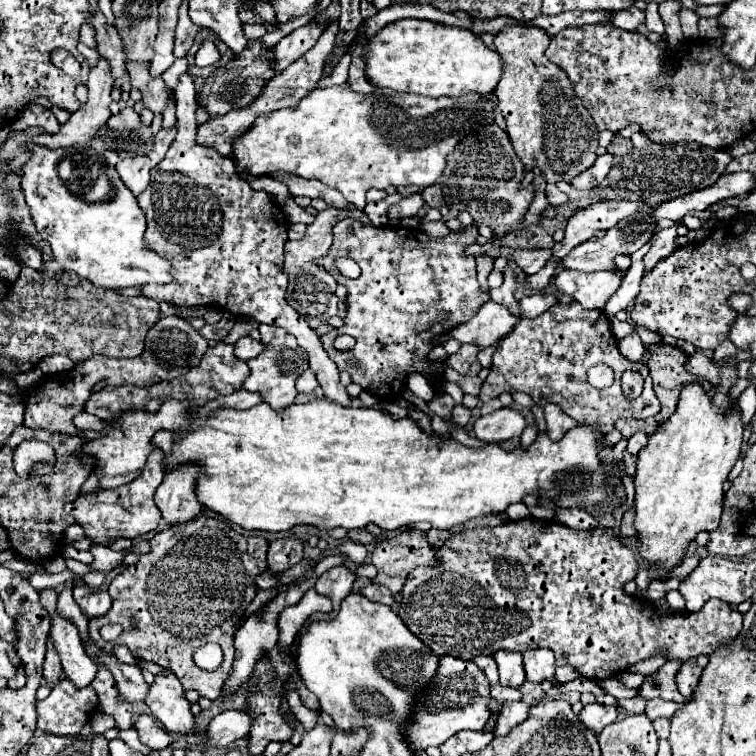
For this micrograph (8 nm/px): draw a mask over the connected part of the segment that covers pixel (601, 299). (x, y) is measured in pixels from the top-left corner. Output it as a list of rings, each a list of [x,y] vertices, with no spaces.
[[[561,270],[555,278],[559,292],[569,294],[587,310],[603,310],[607,300],[619,290],[623,276],[615,270],[599,272],[573,272]]]

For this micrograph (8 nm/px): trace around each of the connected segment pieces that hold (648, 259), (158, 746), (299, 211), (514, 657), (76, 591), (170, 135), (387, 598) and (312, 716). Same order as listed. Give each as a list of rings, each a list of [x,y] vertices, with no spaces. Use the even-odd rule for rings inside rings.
[[[671,226],[671,228],[665,228],[665,230],[659,230],[655,234],[655,240],[651,244],[651,250],[647,252],[647,256],[643,258],[645,262],[645,270],[651,270],[659,260],[667,258],[669,254],[675,252],[675,236],[677,236],[677,226]]]
[[[139,716],[135,722],[135,728],[139,732],[139,740],[149,750],[163,750],[173,742],[173,736],[167,734],[161,726],[157,726],[153,716]]]
[[[294,198],[287,200],[284,206],[281,207],[283,212],[288,216],[287,219],[291,224],[303,223],[305,225],[310,225],[313,223],[315,216],[310,215],[305,211],[304,208],[298,206]]]
[[[499,650],[493,654],[497,666],[499,666],[499,682],[503,686],[519,688],[525,682],[525,670],[523,670],[523,658],[519,652]]]
[[[75,586],[73,588],[73,598],[79,604],[81,612],[85,614],[85,618],[89,618],[89,620],[105,616],[111,608],[111,596],[105,590],[99,590],[97,594],[91,594],[89,586]]]
[[[173,126],[173,128],[169,128],[169,130],[159,130],[157,134],[155,134],[155,152],[159,154],[159,158],[163,158],[165,156],[165,152],[169,150],[169,146],[171,146],[171,142],[175,140],[175,134],[177,134],[177,126]]]
[[[367,584],[365,588],[361,588],[361,594],[369,600],[375,600],[375,602],[381,602],[381,604],[387,604],[387,606],[393,606],[393,608],[397,606],[395,600],[393,600],[393,594],[379,584]]]
[[[287,688],[287,700],[289,700],[291,712],[297,716],[297,720],[303,724],[303,728],[309,732],[309,730],[317,724],[317,712],[307,710],[305,706],[301,706],[299,694],[297,694],[297,690],[293,690],[293,688]]]

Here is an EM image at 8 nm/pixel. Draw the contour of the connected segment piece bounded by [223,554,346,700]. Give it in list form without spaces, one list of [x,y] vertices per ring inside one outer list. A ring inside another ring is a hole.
[[[341,554],[330,555],[322,559],[322,561],[317,563],[316,569],[309,580],[305,580],[305,582],[301,582],[301,584],[289,584],[287,590],[279,592],[277,598],[273,598],[271,602],[267,602],[267,606],[265,606],[265,610],[263,610],[261,614],[251,614],[251,616],[247,618],[247,622],[245,622],[245,624],[237,630],[237,634],[235,634],[235,664],[233,664],[233,670],[231,670],[233,674],[231,674],[231,676],[227,678],[227,682],[223,684],[223,686],[225,686],[225,690],[223,690],[223,700],[229,698],[229,696],[233,696],[235,692],[239,692],[239,690],[243,688],[243,684],[249,680],[255,662],[257,662],[263,654],[267,654],[271,648],[277,646],[277,638],[279,638],[277,614],[279,614],[283,608],[297,604],[297,602],[303,598],[303,594],[315,586],[316,580],[321,574],[332,567],[343,565],[345,559],[346,557]]]

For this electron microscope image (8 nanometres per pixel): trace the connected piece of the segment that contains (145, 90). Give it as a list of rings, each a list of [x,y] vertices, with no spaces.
[[[127,62],[127,72],[131,76],[133,88],[143,94],[143,104],[151,112],[163,112],[169,104],[169,88],[161,78],[149,74],[149,62]]]

